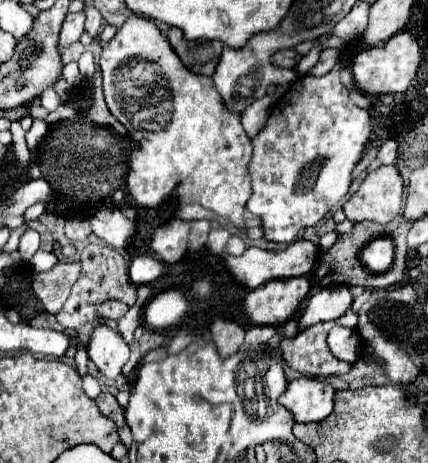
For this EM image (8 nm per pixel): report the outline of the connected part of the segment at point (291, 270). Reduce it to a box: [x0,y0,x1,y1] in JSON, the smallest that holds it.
[225,240,319,290]

